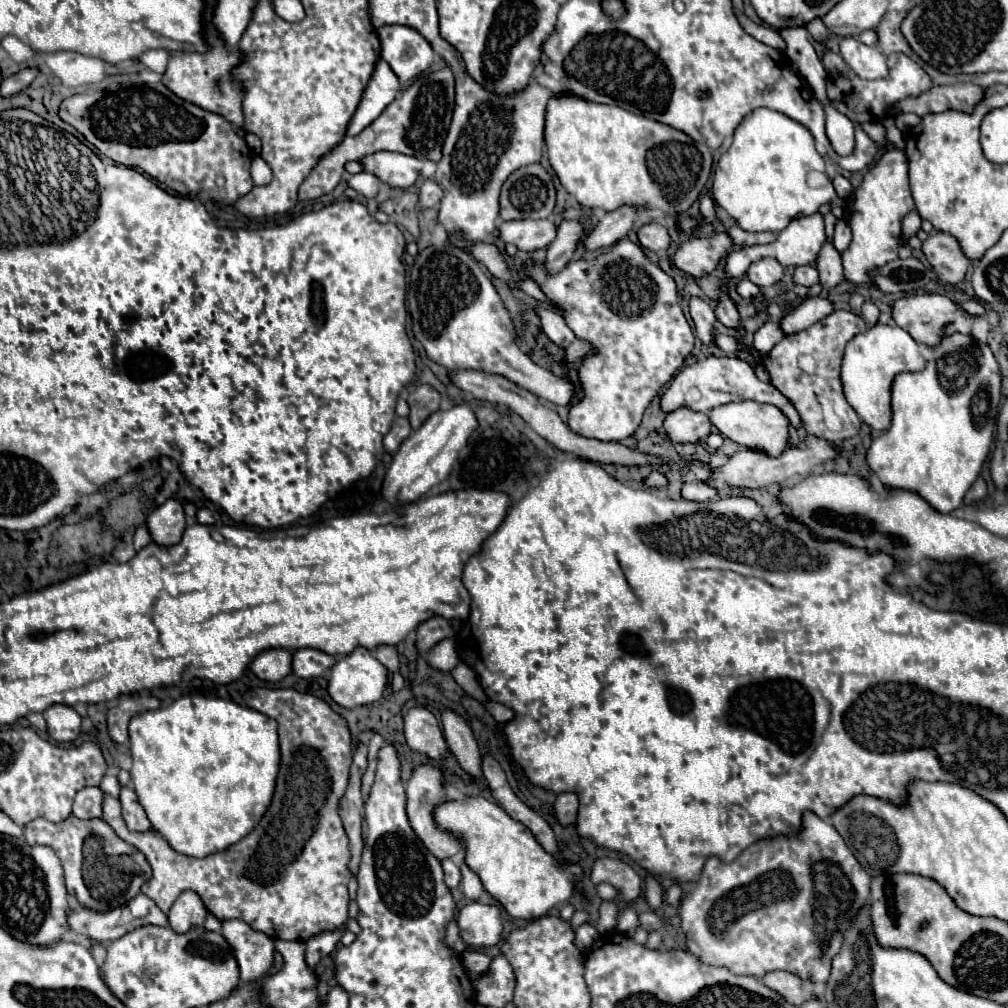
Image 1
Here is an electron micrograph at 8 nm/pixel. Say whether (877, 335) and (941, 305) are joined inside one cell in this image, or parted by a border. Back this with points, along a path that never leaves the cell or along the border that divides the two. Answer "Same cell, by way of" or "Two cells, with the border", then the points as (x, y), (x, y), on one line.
Two cells, with the border (894, 324), (907, 330), (910, 336), (923, 348)

